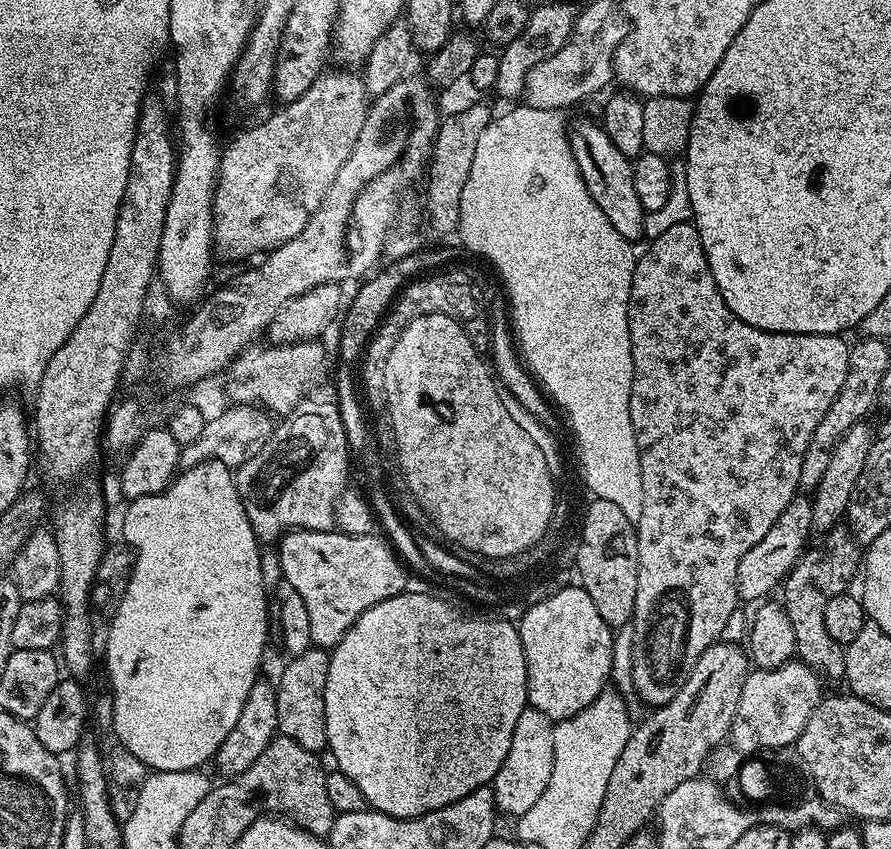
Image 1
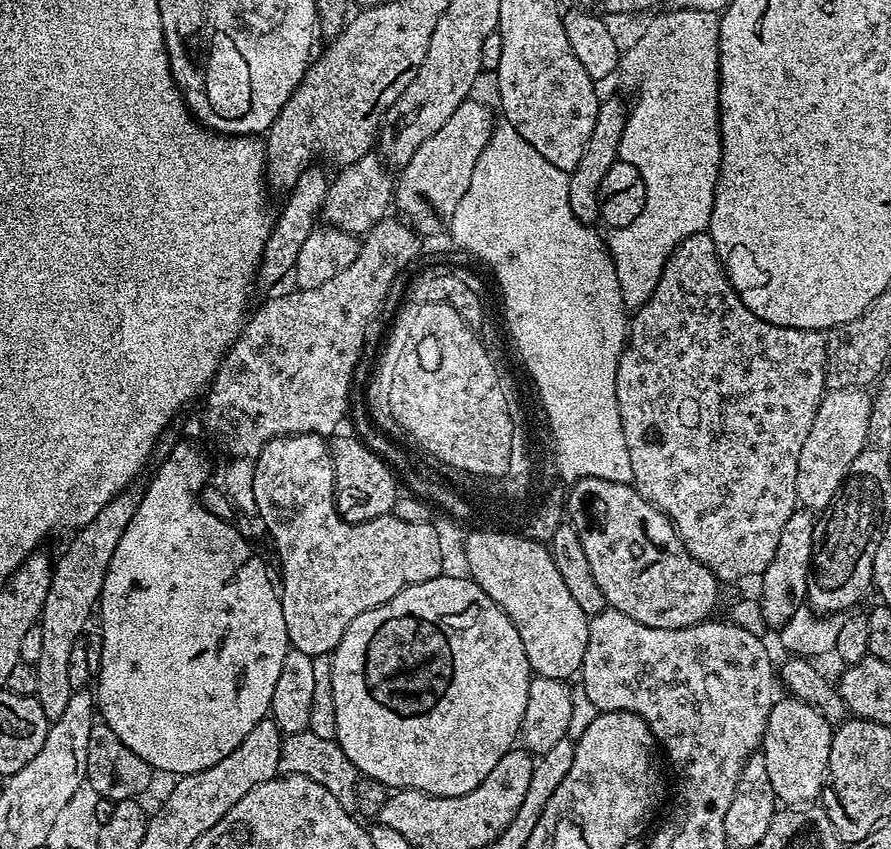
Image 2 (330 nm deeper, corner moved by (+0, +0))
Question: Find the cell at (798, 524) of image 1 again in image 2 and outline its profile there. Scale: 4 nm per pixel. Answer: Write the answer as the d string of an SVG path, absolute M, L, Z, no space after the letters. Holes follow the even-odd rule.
M839 388L825 393L798 457L795 494L802 508L822 512L832 503L858 454L867 447L871 405L871 395L863 389Z

